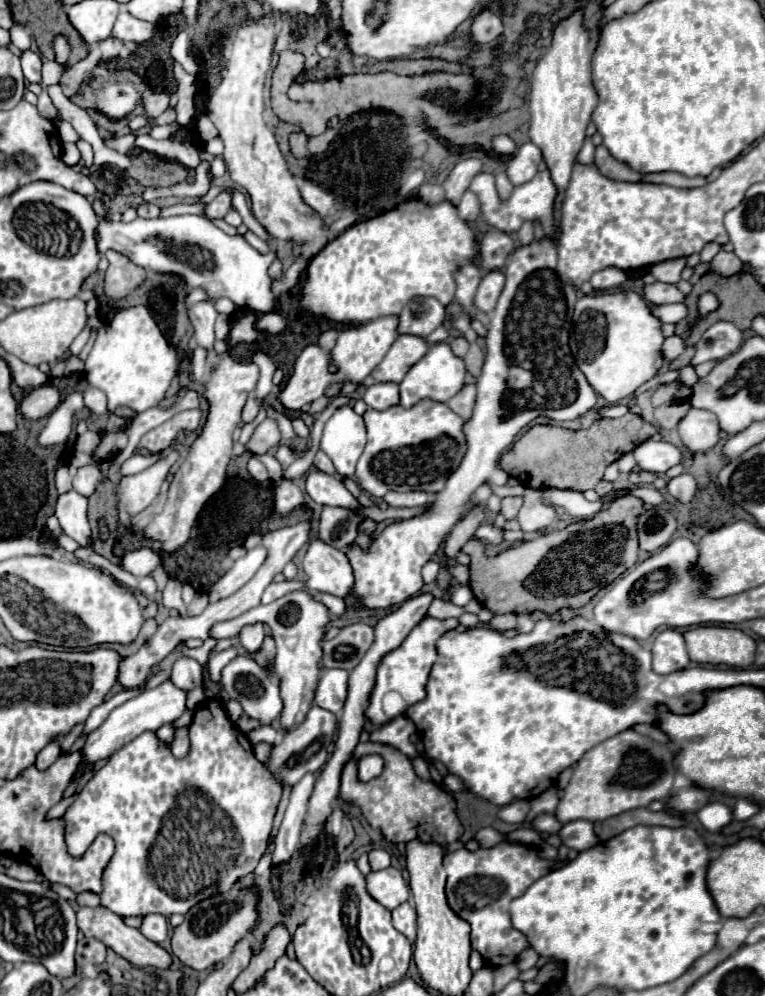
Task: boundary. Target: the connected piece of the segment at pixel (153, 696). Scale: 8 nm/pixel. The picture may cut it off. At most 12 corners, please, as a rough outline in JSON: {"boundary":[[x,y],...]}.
{"boundary":[[171,678],[117,706],[83,746],[85,764],[175,722],[187,692]]}

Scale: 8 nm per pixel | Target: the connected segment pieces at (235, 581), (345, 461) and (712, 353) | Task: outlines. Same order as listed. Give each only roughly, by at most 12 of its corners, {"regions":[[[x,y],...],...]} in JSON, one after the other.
{"regions":[[[257,546],[213,584],[209,600],[235,594],[257,574],[267,548]],[[341,406],[327,420],[321,450],[349,478],[367,444],[363,418]],[[715,322],[701,336],[693,364],[723,360],[743,344],[735,324]]]}

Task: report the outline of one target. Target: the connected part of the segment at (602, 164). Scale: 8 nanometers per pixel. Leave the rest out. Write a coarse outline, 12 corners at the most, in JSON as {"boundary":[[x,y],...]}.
{"boundary":[[605,146],[595,150],[595,166],[603,176],[639,182],[641,174],[617,162]]}

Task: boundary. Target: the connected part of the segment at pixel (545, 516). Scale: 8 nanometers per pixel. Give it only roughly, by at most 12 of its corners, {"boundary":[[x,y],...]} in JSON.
{"boundary":[[525,488],[519,516],[523,532],[553,524],[555,508],[541,490]]}

